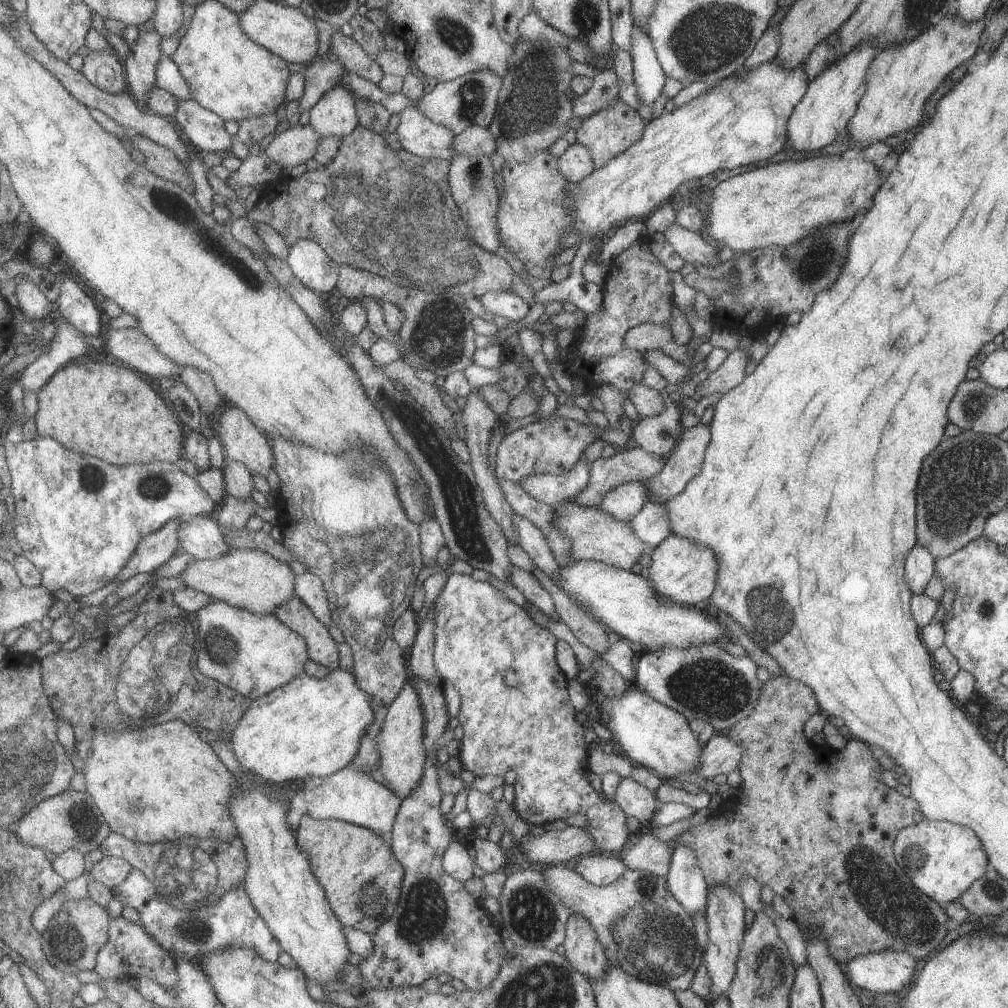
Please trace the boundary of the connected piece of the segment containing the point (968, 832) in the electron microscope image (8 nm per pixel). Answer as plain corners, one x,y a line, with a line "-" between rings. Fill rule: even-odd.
926,817
898,833
893,851
896,862
913,884
941,906
958,901
962,893
975,880
982,878
990,867
987,852
974,830
966,825

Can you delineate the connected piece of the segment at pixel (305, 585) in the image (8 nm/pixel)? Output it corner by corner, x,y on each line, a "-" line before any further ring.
306,572
295,576
295,596
314,613
314,616
327,628
335,626
323,582
319,576

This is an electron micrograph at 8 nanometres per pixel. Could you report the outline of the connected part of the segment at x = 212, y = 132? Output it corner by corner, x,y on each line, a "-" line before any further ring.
194,99
178,102
179,107
172,120
180,124
194,148
201,153
231,150
234,136
226,131
225,120
221,116

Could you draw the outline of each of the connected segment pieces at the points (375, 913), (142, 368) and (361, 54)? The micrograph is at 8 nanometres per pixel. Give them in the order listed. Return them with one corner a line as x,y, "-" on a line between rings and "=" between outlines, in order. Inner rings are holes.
306,814
295,832
297,846
305,851
309,858
312,873
323,886
332,910
344,927
352,927
374,936
377,928
382,926
396,910
405,875
405,868
394,856
387,838
382,838
373,830
340,819
315,819
=
140,326
136,329
110,329
104,338
105,348
140,374
156,379
180,378
182,374
182,366
166,358
=
341,30
336,32
331,39
330,51
337,54
347,73
358,74
374,84
379,84
385,72
380,63
365,52
352,36
346,36

